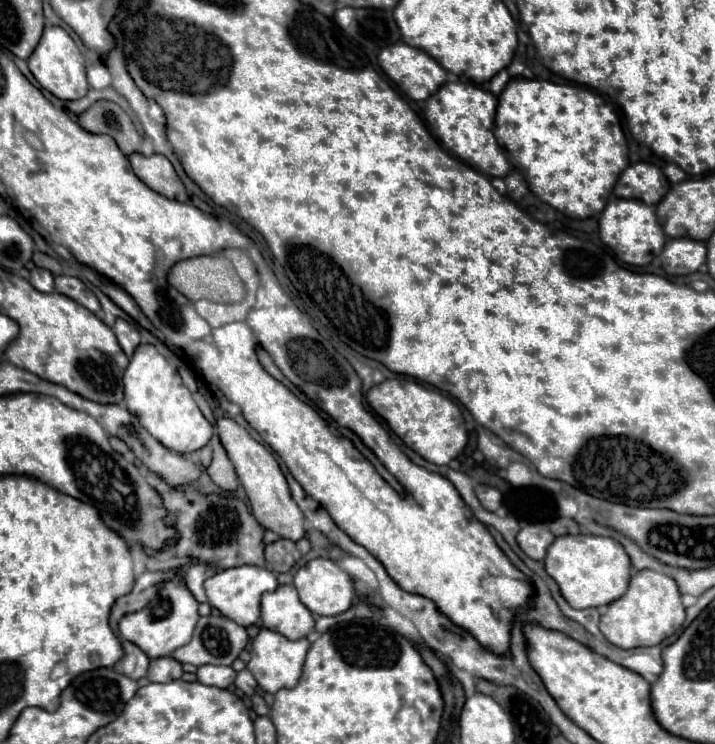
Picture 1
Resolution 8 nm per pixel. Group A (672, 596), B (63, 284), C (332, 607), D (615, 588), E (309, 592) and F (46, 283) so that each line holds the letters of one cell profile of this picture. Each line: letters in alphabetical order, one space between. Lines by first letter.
A
B
C E
D
F

